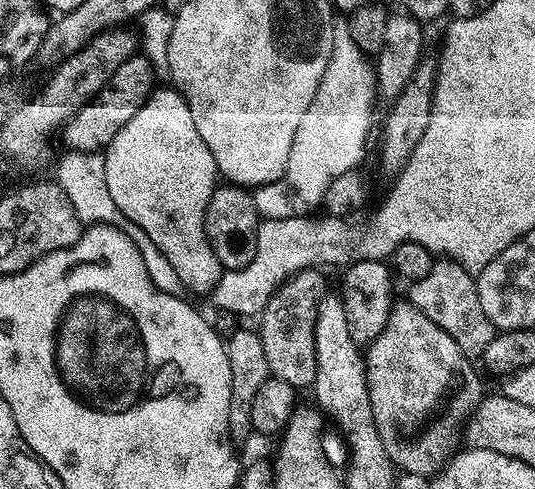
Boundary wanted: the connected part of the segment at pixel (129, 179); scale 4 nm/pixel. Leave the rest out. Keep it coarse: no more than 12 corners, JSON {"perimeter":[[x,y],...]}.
{"perimeter":[[153,90],[103,157],[111,200],[185,292],[225,273],[190,105]]}

